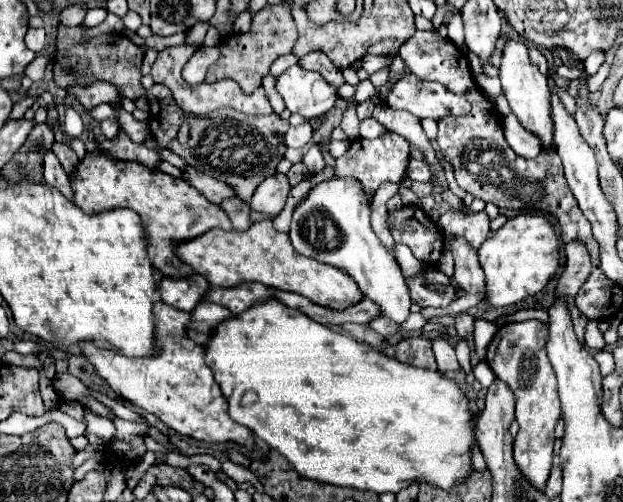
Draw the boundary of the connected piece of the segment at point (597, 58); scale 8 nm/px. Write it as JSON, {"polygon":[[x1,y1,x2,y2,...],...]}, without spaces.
{"polygon":[[593,51,593,53,583,61,583,65,585,65,585,69,587,69,589,75,597,73,597,69,601,67,601,63,603,63,603,53,601,53,601,51]]}

